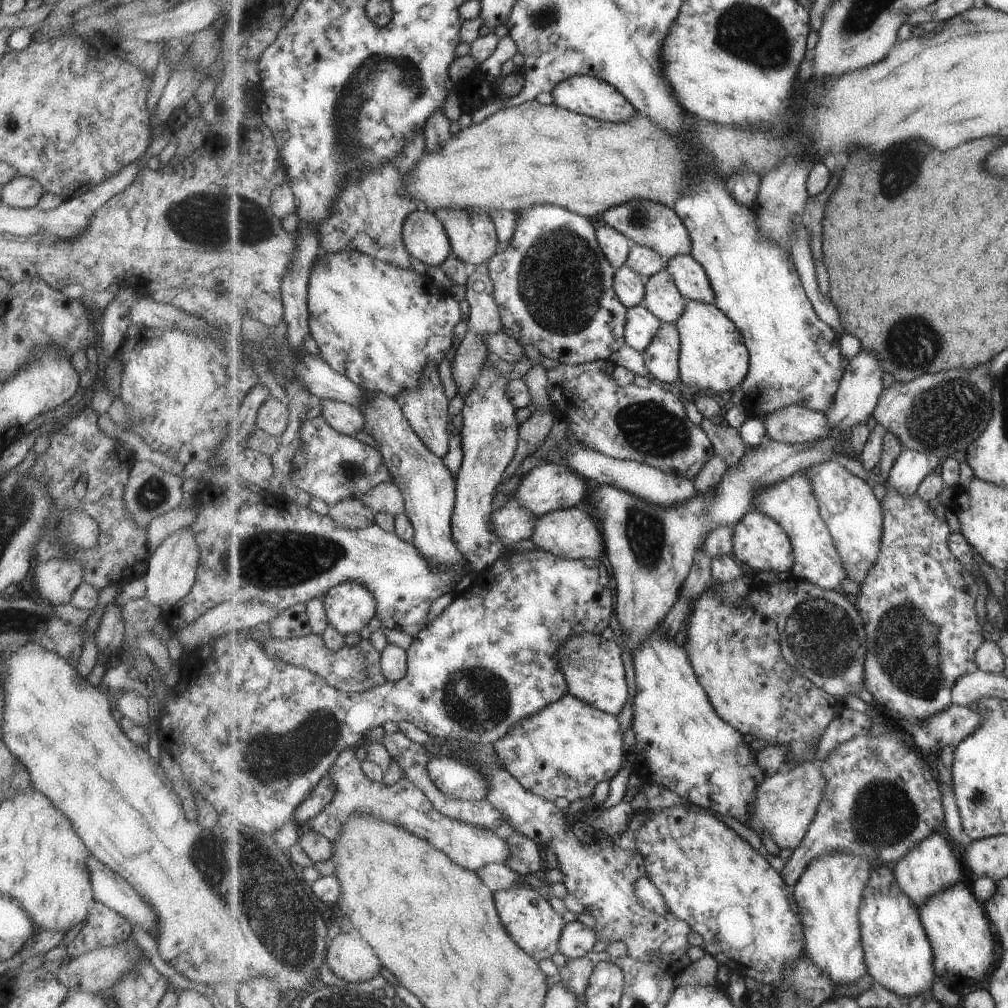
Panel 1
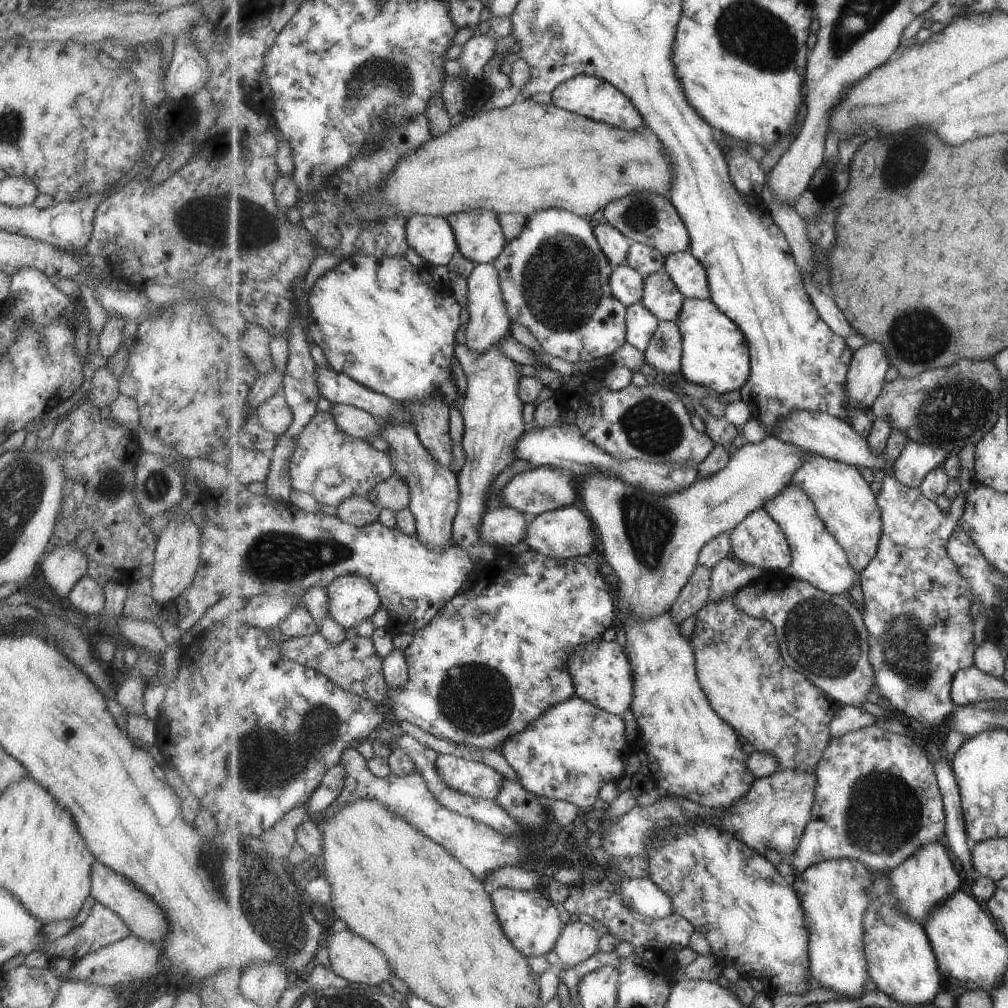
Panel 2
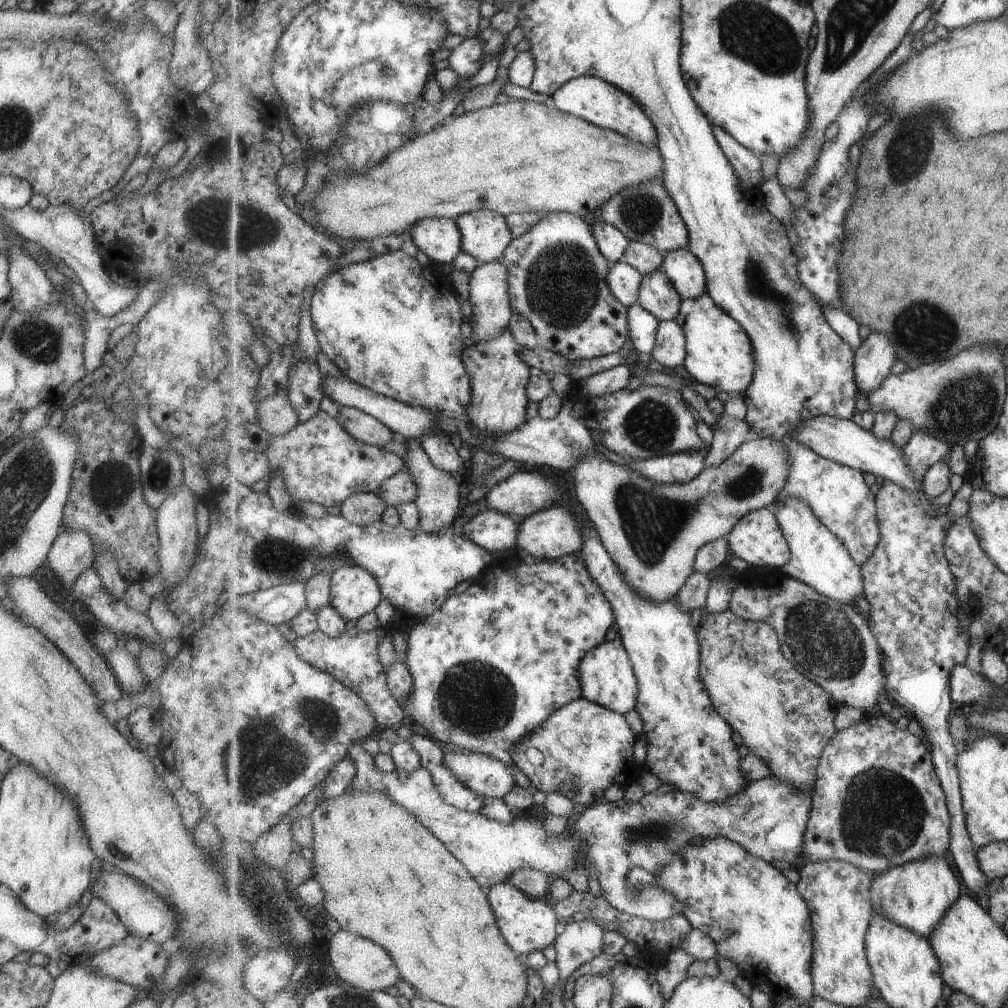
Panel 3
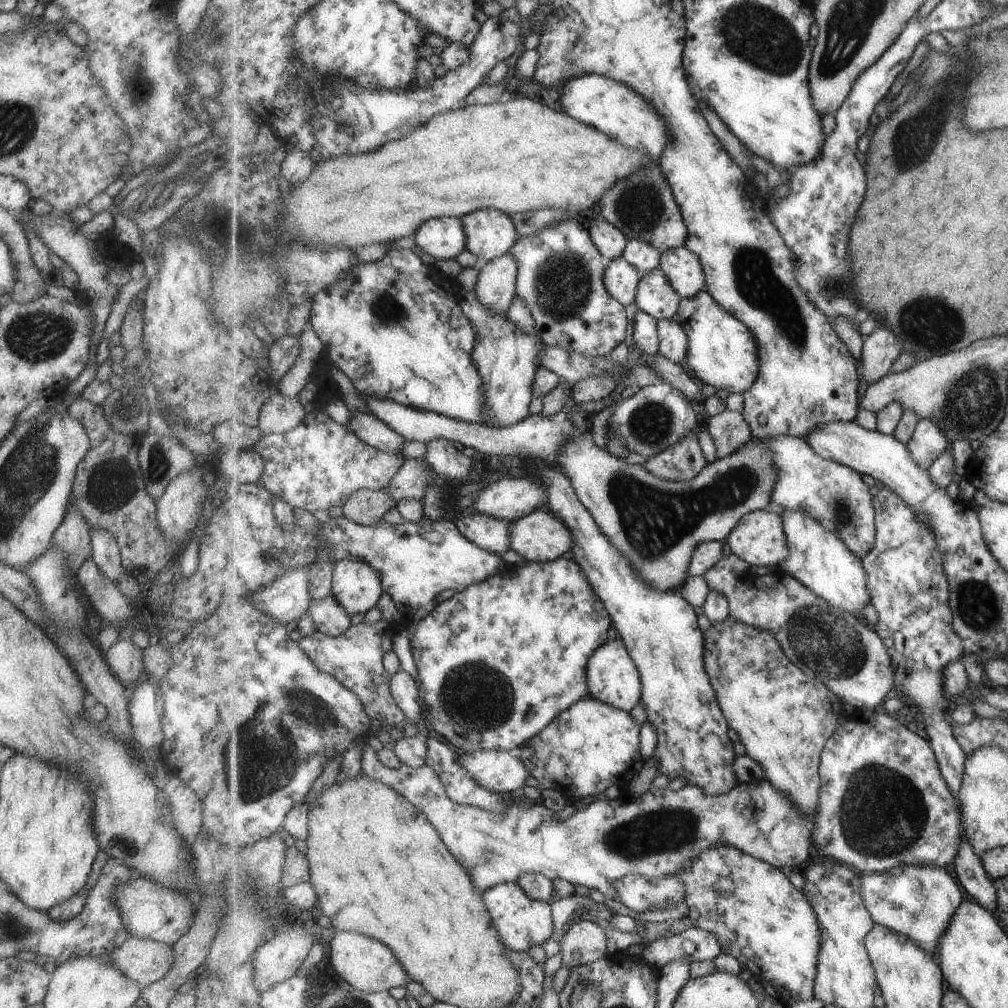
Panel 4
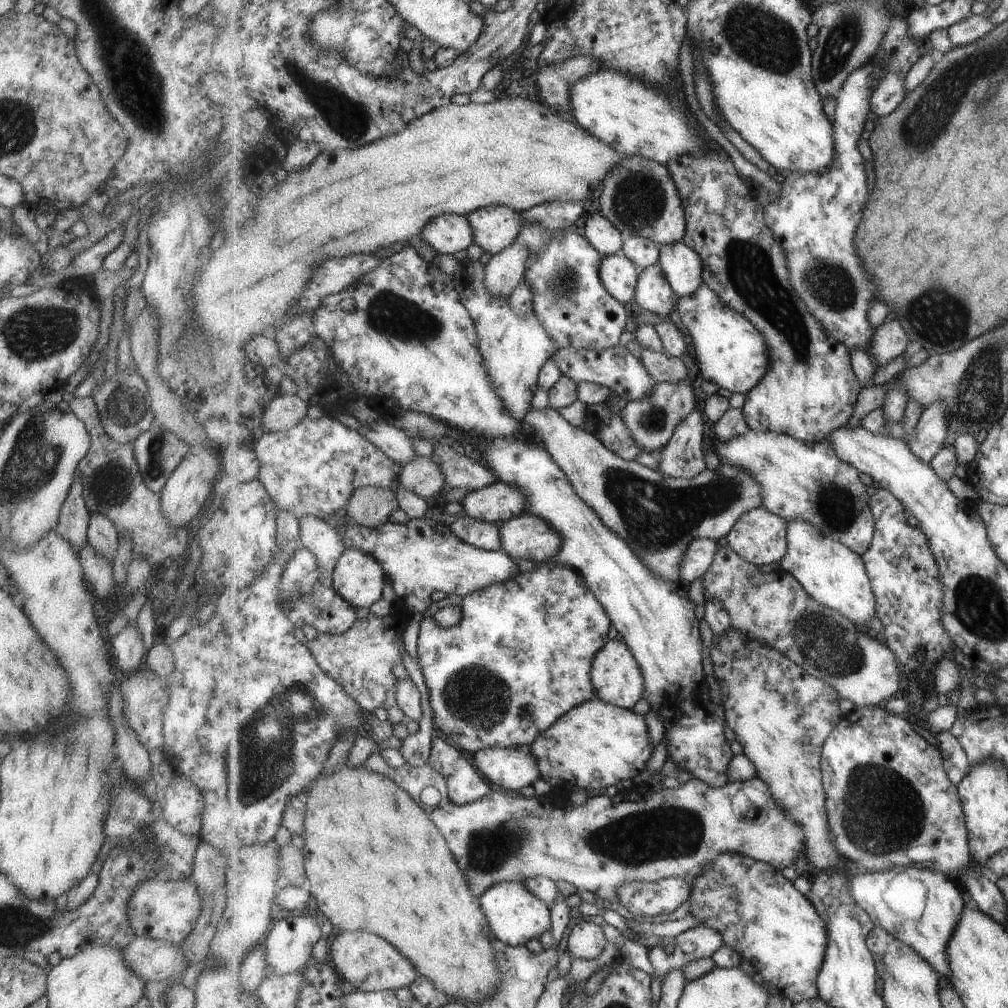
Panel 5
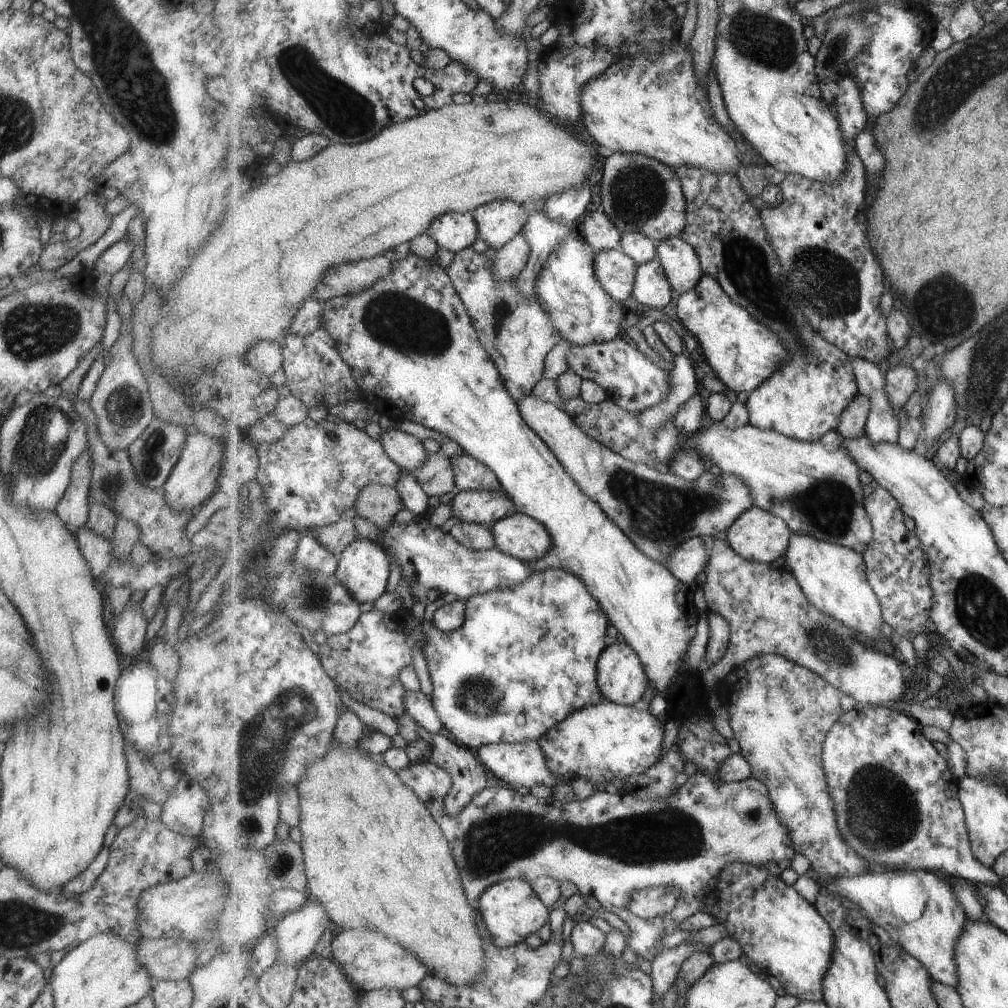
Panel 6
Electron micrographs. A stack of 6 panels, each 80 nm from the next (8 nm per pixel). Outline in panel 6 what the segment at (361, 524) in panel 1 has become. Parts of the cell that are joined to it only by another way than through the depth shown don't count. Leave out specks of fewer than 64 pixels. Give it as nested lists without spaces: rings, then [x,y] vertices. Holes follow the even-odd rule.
[[[369,484],[359,494],[356,510],[358,515],[376,525],[382,531],[389,530],[395,516],[405,507],[405,500],[396,487]]]

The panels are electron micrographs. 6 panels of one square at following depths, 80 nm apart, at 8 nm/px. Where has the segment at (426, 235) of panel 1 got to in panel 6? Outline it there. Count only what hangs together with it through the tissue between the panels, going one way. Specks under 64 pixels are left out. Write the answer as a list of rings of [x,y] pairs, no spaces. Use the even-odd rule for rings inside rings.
[[[452,211],[439,216],[427,233],[438,248],[447,248],[457,253],[467,248],[479,239],[479,224],[472,212]]]

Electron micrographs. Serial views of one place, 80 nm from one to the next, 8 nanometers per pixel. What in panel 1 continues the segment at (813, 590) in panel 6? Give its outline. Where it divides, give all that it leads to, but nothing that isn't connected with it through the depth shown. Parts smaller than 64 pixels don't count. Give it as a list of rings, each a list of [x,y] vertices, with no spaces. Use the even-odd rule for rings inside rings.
[[[805,471],[784,478],[768,489],[761,489],[760,493],[756,494],[756,500],[752,502],[750,511],[753,510],[768,514],[781,523],[789,538],[792,538],[796,561],[791,571],[795,578],[808,580],[827,590],[837,589],[837,586],[848,578],[836,539],[833,538],[828,523],[820,513],[820,502]]]

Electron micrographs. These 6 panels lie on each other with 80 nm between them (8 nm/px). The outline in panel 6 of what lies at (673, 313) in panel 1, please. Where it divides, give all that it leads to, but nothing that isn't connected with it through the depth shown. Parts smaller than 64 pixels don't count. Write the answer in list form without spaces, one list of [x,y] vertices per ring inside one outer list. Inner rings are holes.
[[[658,257],[638,266],[633,292],[638,303],[665,311],[665,306],[673,300],[673,290]]]

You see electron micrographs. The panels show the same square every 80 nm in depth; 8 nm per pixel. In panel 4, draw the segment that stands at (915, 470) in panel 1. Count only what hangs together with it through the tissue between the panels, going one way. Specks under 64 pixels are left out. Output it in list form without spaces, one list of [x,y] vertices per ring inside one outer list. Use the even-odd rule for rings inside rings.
[[[923,418],[908,443],[908,450],[913,460],[921,464],[921,468],[928,470],[933,466],[933,462],[936,462],[937,458],[947,450],[947,446],[949,442],[941,426],[933,418]]]

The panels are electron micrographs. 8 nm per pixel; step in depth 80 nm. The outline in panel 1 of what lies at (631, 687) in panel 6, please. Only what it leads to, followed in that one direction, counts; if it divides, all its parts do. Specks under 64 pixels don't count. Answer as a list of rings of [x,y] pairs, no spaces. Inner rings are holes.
[[[578,634],[560,646],[558,658],[560,668],[568,680],[569,692],[595,708],[617,716],[629,698],[629,684],[623,664],[623,646],[615,640],[607,640],[603,635]]]

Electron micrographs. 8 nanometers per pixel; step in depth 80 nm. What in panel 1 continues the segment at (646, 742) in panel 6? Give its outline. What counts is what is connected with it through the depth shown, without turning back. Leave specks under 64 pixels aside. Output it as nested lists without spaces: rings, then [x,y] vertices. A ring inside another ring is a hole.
[[[573,693],[567,694],[560,701],[546,706],[532,717],[524,718],[495,744],[502,764],[523,784],[527,790],[549,799],[566,798],[569,802],[592,798],[597,784],[601,780],[611,780],[623,766],[623,732],[615,715],[599,710],[588,702],[578,699]]]

